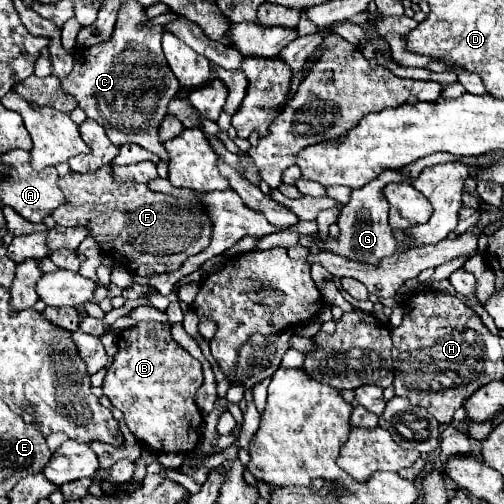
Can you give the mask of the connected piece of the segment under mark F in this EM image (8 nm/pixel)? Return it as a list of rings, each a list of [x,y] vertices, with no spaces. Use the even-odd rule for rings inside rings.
[[[105,166],[91,174],[69,172],[59,178],[65,206],[55,208],[51,218],[61,226],[89,226],[89,236],[99,242],[109,258],[143,278],[175,272],[189,256],[207,248],[211,242],[211,222],[203,216],[199,204],[151,192],[145,184],[125,188],[125,184],[111,180],[109,170]]]

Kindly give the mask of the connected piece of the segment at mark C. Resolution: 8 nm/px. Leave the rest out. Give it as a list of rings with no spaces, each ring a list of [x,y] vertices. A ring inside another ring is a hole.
[[[123,4],[109,40],[75,52],[75,66],[61,82],[87,118],[101,124],[115,146],[133,142],[169,162],[169,154],[159,142],[159,122],[167,114],[169,102],[179,92],[179,80],[167,66],[161,50],[163,28],[143,28],[147,20],[145,8],[139,4]],[[143,10],[143,16],[141,16]]]

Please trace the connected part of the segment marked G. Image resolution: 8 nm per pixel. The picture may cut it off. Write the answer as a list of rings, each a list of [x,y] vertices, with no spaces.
[[[383,170],[375,180],[367,182],[359,190],[353,190],[349,202],[339,214],[339,228],[341,228],[339,242],[327,240],[325,248],[329,248],[333,254],[341,254],[369,264],[377,264],[383,256],[395,254],[395,240],[391,240],[391,226],[387,222],[389,202],[383,198],[383,188],[389,182],[411,182],[411,176],[403,174],[401,170]]]

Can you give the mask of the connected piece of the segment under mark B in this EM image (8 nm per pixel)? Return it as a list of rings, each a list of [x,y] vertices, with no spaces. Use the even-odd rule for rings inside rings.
[[[139,322],[117,336],[119,352],[109,366],[103,380],[103,394],[111,400],[115,408],[119,408],[125,416],[125,424],[133,432],[133,436],[145,444],[153,452],[191,452],[199,442],[199,428],[203,416],[195,404],[195,392],[203,384],[201,362],[195,360],[183,346],[179,346],[171,336],[171,324],[159,322]]]

